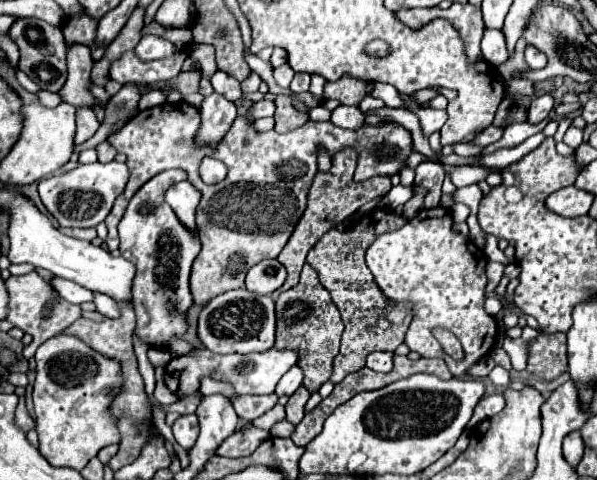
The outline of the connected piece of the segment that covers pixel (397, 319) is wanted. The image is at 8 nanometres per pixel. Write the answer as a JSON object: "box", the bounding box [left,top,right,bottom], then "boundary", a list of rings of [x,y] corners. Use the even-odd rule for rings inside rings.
{"box":[307,209,413,383],"boundary":[[[373,209],[369,215],[359,219],[345,231],[329,231],[321,241],[309,251],[307,263],[317,271],[319,281],[325,289],[329,289],[333,303],[341,311],[341,319],[345,323],[345,331],[341,337],[341,351],[333,359],[333,375],[331,383],[341,383],[353,371],[359,371],[365,365],[365,357],[373,351],[395,351],[409,329],[413,311],[409,303],[393,303],[385,299],[381,289],[377,287],[369,267],[365,265],[365,253],[373,241],[381,233],[391,229],[399,229],[405,225],[405,217],[395,215],[393,211]]]}

